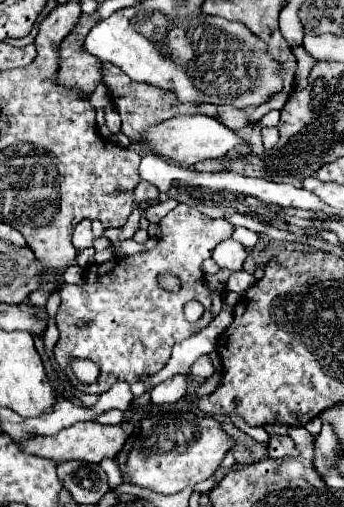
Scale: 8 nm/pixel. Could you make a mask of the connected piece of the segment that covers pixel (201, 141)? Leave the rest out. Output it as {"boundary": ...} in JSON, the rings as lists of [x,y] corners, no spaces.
{"boundary":[[[202,114],[170,118],[170,120],[154,126],[154,130],[146,130],[144,142],[146,142],[148,152],[162,154],[164,158],[170,158],[172,162],[178,162],[184,166],[192,166],[200,160],[222,158],[232,150],[238,150],[238,158],[246,158],[252,152],[252,146],[244,138],[234,134],[230,128],[220,124],[216,118],[202,116]]]}

